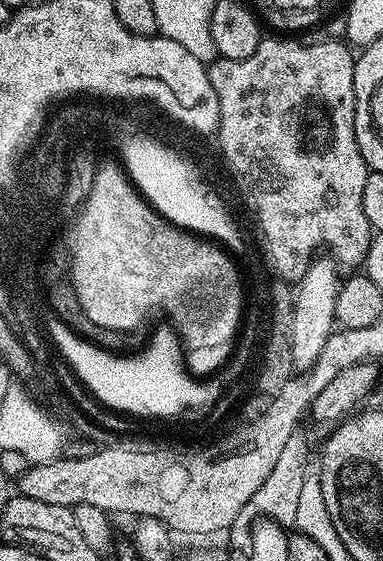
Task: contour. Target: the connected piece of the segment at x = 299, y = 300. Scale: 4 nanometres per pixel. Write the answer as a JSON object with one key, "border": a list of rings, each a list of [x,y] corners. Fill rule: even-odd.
{"border":[[[321,255],[319,258],[313,259],[306,274],[300,277],[295,285],[291,333],[292,359],[297,369],[311,368],[312,363],[318,358],[318,354],[322,354],[322,346],[326,346],[329,336],[337,327],[336,299],[340,293],[342,276],[336,273],[336,268],[338,269],[337,261],[331,255]]]}

